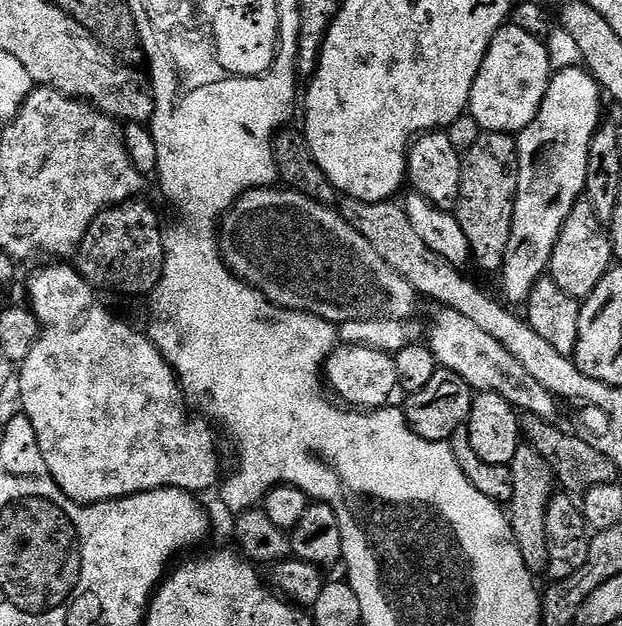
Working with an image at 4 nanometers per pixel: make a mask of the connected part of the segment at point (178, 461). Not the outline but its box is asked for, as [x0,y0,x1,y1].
[19,261,222,505]

